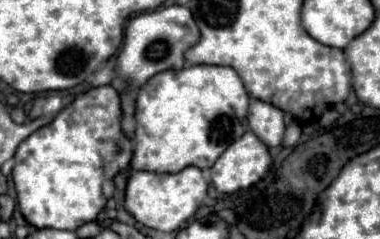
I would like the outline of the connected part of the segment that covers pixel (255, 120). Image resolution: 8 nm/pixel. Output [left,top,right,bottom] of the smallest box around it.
[250,101,284,147]

